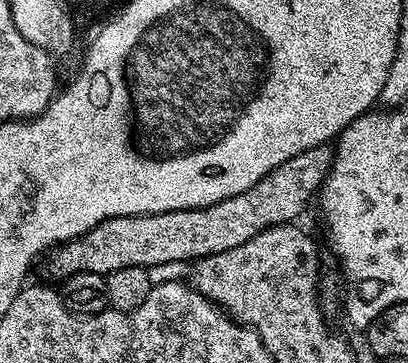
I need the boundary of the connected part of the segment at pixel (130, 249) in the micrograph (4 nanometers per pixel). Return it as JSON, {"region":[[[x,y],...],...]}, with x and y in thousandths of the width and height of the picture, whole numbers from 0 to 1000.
{"region":[[[784,397],[743,424],[723,424],[723,435],[703,435],[664,479],[654,479],[615,523],[596,534],[576,534],[576,545],[556,545],[534,562],[520,562],[505,573],[478,579],[429,579],[400,590],[350,590],[348,595],[294,595],[243,612],[208,650],[191,661],[174,661],[137,697],[130,716],[130,738],[142,749],[142,763],[181,760],[196,749],[221,749],[245,760],[265,760],[282,744],[301,744],[311,733],[341,733],[365,738],[385,725],[409,722],[480,722],[517,700],[547,700],[556,689],[576,689],[576,678],[596,678],[625,645],[635,645],[657,628],[672,628],[686,617],[713,617],[735,609],[748,570],[770,559],[772,543],[784,532],[787,504],[797,499],[797,482],[806,474],[806,457],[816,435],[816,408],[806,397]]]}

